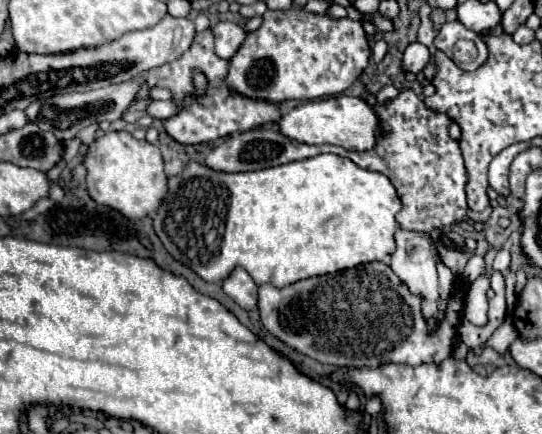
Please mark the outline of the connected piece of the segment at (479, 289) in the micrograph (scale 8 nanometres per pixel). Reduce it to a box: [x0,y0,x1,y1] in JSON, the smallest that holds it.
[465,278,489,326]

